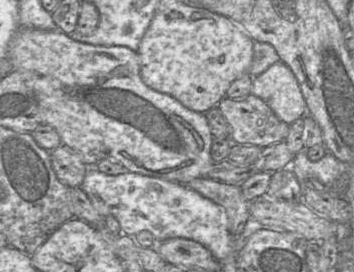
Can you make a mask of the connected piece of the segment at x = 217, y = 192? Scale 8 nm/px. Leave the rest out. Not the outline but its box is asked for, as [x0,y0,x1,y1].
[184,178,251,235]

